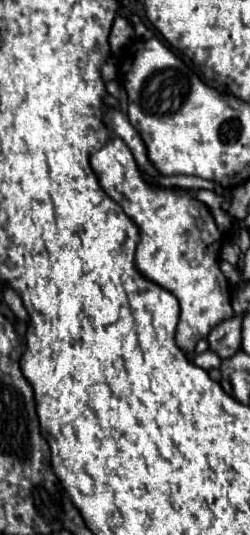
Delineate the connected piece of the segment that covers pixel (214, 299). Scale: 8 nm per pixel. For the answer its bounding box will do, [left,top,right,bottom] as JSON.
[91,137,231,355]

